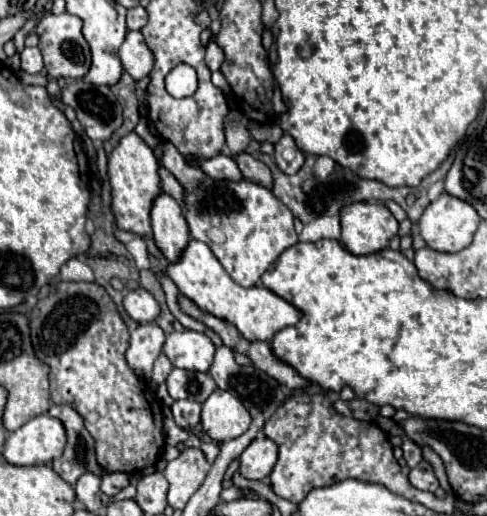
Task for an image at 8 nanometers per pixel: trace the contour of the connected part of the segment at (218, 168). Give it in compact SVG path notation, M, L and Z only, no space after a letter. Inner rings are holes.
M219 154L215 158L211 158L211 162L195 162L193 158L187 160L191 166L197 164L209 178L213 180L243 180L243 174L237 166L237 162L231 158L231 156L225 156L225 154Z

